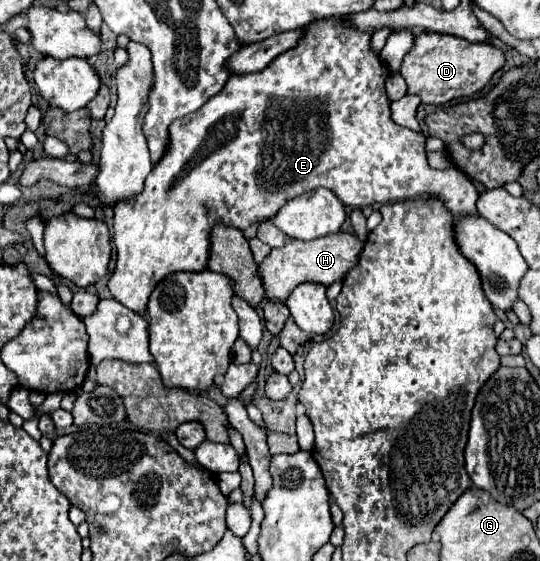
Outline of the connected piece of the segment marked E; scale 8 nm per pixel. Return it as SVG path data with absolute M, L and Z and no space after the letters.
M334 16L328 20L316 20L312 24L306 26L306 36L300 40L300 44L284 54L280 54L274 62L270 62L262 72L256 74L236 74L234 78L228 80L226 88L222 88L222 92L218 96L212 96L206 106L202 106L198 112L178 118L170 124L170 144L168 144L168 152L166 156L160 160L160 164L156 164L150 172L150 176L146 178L144 190L142 194L138 194L134 200L124 200L120 204L114 206L114 224L112 224L112 240L114 246L118 250L118 258L116 258L116 270L112 274L112 278L108 280L108 288L112 292L112 298L118 300L120 304L124 304L126 308L130 308L132 312L138 312L140 316L146 314L146 304L150 298L150 292L158 286L158 282L162 282L166 276L174 274L174 272L202 272L206 268L206 260L208 260L208 232L212 228L212 224L222 222L228 226L236 226L240 230L246 230L250 224L254 222L262 222L262 220L270 220L278 214L278 210L292 198L310 192L314 188L330 188L332 192L336 192L338 200L346 206L354 206L354 208L364 208L364 206L374 206L374 204L386 204L386 202L396 202L396 200L410 200L416 196L432 196L432 198L440 198L444 202L444 206L454 214L478 214L476 212L476 200L478 200L478 190L476 186L462 176L460 170L456 168L446 168L446 170L434 170L428 166L426 162L426 136L422 132L414 132L410 128L398 126L396 122L392 122L390 118L390 100L386 96L384 90L384 82L388 78L388 68L382 66L380 58L376 54L370 52L370 34L360 32L360 30L352 30L352 28L344 28L342 26L342 18Z

